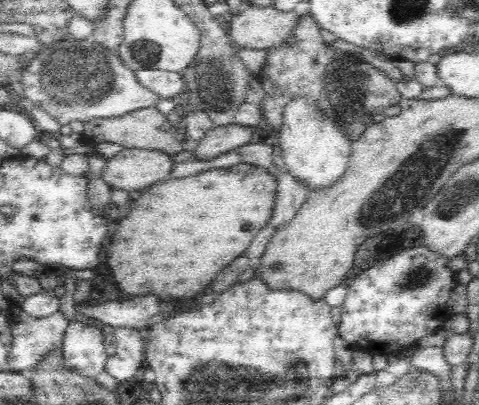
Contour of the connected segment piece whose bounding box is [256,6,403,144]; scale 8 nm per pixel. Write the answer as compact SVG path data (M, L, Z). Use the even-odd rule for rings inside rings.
M302 6L296 30L296 44L281 44L267 52L264 66L256 78L265 92L261 106L264 128L268 133L279 133L284 124L284 110L296 98L307 98L328 120L334 120L339 131L350 144L360 140L360 136L374 124L374 116L382 114L390 106L400 105L401 94L384 72L360 60L352 53L338 53L326 45L319 35L320 28Z

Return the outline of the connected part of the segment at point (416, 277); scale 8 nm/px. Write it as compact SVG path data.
M425 246L408 247L395 256L376 262L372 268L360 271L356 278L346 286L348 294L341 307L341 326L338 328L342 336L353 348L370 354L399 355L402 350L412 348L416 342L428 334L436 333L448 322L452 312L448 309L448 296L452 288L458 284L456 272L445 267L444 259L436 257Z

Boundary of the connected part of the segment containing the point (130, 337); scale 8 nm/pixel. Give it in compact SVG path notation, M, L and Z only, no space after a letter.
M114 328L112 336L116 340L116 354L111 355L105 362L105 371L116 380L122 382L134 376L140 368L145 354L143 338L138 330L130 328Z

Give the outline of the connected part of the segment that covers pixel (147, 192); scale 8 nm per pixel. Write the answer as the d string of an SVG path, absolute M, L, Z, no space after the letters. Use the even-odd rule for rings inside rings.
M239 163L231 165L228 168L215 168L201 171L196 175L186 177L171 177L168 180L160 181L159 183L153 184L150 188L144 189L143 191L135 194L130 202L129 206L124 211L124 214L128 212L128 216L120 222L118 226L118 232L112 240L110 236L107 246L104 250L108 250L108 262L110 262L110 270L112 274L116 276L118 280L118 286L124 294L130 294L130 296L136 296L136 294L158 294L162 300L174 300L174 298L189 299L202 292L210 280L216 278L218 272L222 272L226 266L230 266L236 258L240 258L246 248L250 246L252 240L258 236L258 233L272 218L274 214L274 206L276 206L276 192L278 192L278 179L270 171L266 171L264 168L260 168L254 164Z

